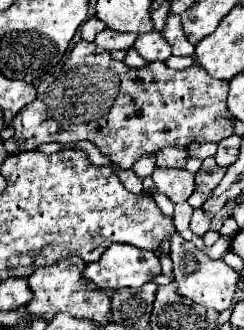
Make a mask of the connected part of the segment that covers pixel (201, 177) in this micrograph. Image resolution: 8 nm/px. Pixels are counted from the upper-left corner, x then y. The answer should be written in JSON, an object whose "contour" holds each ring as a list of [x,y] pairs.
{"contour":[[[204,159],[200,171],[196,173],[196,189],[194,189],[194,193],[190,195],[188,203],[190,203],[192,207],[202,207],[204,201],[212,197],[214,189],[220,185],[220,181],[222,181],[222,177],[226,175],[226,171],[228,171],[228,169],[216,165],[214,159]]]}

